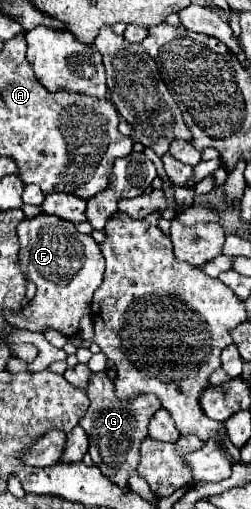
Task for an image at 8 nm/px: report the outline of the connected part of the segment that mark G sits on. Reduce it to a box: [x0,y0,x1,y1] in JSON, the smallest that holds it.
[80,371,162,487]

